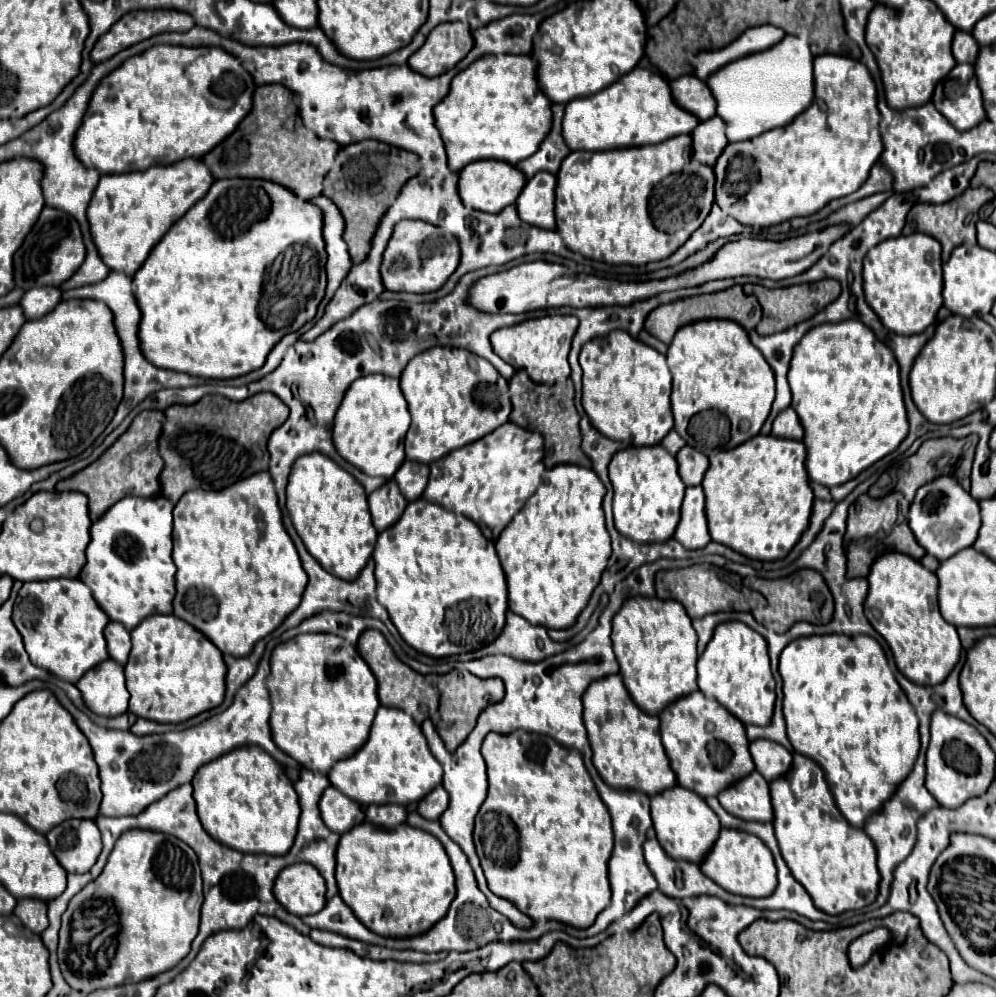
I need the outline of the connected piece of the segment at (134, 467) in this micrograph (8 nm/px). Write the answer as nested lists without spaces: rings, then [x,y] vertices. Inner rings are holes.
[[[142,411],[136,415],[136,419],[130,423],[124,435],[116,439],[116,443],[102,453],[100,459],[90,463],[86,469],[78,471],[76,475],[60,481],[56,485],[56,491],[80,491],[88,497],[88,509],[90,519],[96,521],[102,517],[106,509],[110,509],[114,503],[128,495],[138,497],[154,497],[160,493],[158,475],[164,467],[160,455],[158,455],[158,435],[164,421],[162,411]]]

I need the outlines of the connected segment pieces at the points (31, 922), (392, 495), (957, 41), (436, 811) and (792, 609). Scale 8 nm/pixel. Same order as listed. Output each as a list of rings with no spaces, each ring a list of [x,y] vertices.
[[[24,899],[18,901],[14,915],[22,921],[22,925],[26,929],[30,929],[32,933],[42,933],[48,927],[48,917],[46,917],[46,903],[34,901],[34,899]]]
[[[394,479],[382,485],[380,489],[376,489],[372,495],[368,495],[368,503],[370,503],[372,521],[378,533],[392,527],[392,523],[400,519],[400,515],[404,513],[404,507],[408,505],[408,501],[402,497]]]
[[[964,31],[954,33],[952,55],[954,55],[956,63],[974,63],[978,51],[980,51],[980,45],[976,43],[976,39],[970,33],[964,33]]]
[[[438,785],[432,793],[428,793],[420,803],[418,803],[418,815],[422,815],[424,819],[436,821],[440,819],[440,815],[446,811],[448,807],[448,793],[444,791],[442,785]]]
[[[798,571],[796,575],[784,577],[784,579],[774,579],[774,581],[766,581],[766,579],[756,579],[752,583],[752,587],[766,599],[766,603],[762,603],[760,607],[754,607],[750,613],[754,615],[754,619],[758,623],[762,623],[766,629],[776,631],[778,635],[786,633],[794,623],[798,621],[806,621],[812,625],[824,625],[832,619],[834,613],[834,599],[832,593],[824,581],[824,577],[818,571]]]

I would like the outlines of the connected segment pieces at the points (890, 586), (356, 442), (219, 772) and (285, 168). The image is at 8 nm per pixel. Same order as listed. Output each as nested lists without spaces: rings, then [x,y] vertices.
[[[902,553],[878,557],[868,575],[870,591],[864,613],[886,639],[900,673],[916,685],[940,685],[960,661],[962,645],[956,627],[944,621],[938,609],[938,577],[916,559]]]
[[[366,375],[348,387],[334,417],[332,441],[336,451],[366,475],[392,479],[400,463],[404,463],[404,435],[408,427],[410,413],[398,387],[398,379],[386,375]]]
[[[260,747],[234,749],[204,767],[192,779],[198,817],[206,833],[240,853],[286,855],[298,831],[298,795],[282,767]]]
[[[260,85],[254,89],[254,103],[250,113],[242,119],[238,129],[228,135],[220,145],[208,151],[200,161],[212,171],[212,177],[244,177],[244,179],[268,179],[288,187],[288,191],[300,195],[300,199],[312,199],[322,191],[322,179],[334,163],[334,155],[340,145],[316,137],[310,129],[300,125],[298,107],[288,89],[282,85]]]

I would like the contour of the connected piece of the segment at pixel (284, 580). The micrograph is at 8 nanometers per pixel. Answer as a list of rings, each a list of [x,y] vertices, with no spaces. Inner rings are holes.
[[[268,471],[256,473],[224,491],[188,491],[174,507],[174,553],[178,567],[174,615],[202,631],[222,655],[248,655],[256,641],[272,633],[300,605],[308,577],[300,565],[296,547],[282,523],[276,491]]]

